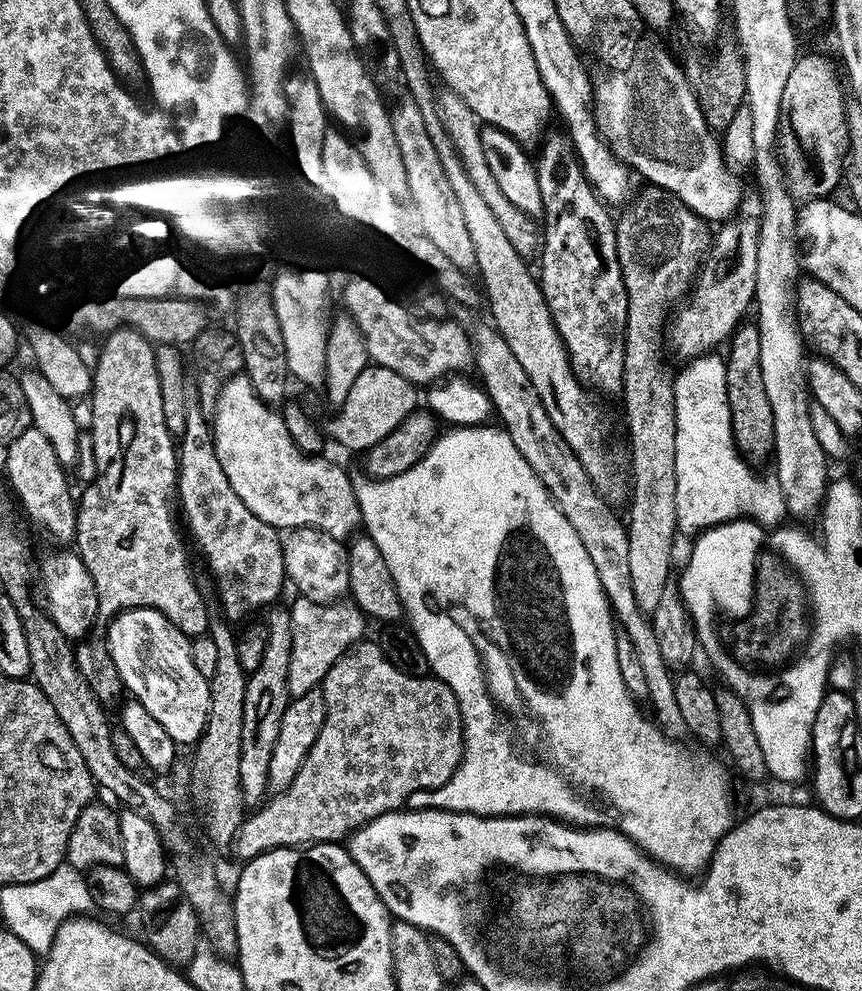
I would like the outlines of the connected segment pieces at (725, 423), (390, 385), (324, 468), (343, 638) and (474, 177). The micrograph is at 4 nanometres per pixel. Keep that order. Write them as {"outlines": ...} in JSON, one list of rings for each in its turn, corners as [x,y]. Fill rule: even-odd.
{"outlines":[[[[709,354],[691,361],[685,368],[688,369],[675,377],[679,531],[695,537],[709,528],[743,519],[755,520],[769,530],[781,527],[790,515],[777,477],[770,474],[759,480],[752,473],[753,465],[745,461],[736,447],[726,394],[725,357]]],[[[369,365],[356,380],[345,406],[335,415],[333,438],[350,452],[367,453],[419,409],[417,393],[417,387],[397,372]]],[[[246,375],[225,383],[218,398],[214,431],[218,462],[222,462],[234,494],[246,502],[250,514],[277,530],[315,528],[341,542],[351,541],[361,531],[357,485],[327,458],[305,455],[291,438],[283,415],[260,400]]],[[[303,598],[291,605],[290,611],[294,634],[294,652],[290,658],[290,694],[297,698],[319,689],[332,667],[355,644],[365,639],[366,617],[358,607],[348,602],[316,604],[313,600]]],[[[447,90],[439,93],[438,107],[442,126],[446,126],[446,134],[454,142],[454,150],[458,154],[458,158],[462,158],[462,166],[466,170],[466,174],[470,176],[470,182],[474,184],[478,194],[482,194],[486,206],[490,206],[494,218],[498,218],[498,223],[506,233],[506,238],[510,238],[514,250],[518,250],[518,254],[525,258],[532,258],[535,252],[537,255],[542,244],[541,229],[533,217],[522,214],[522,210],[518,210],[518,206],[513,206],[507,200],[506,194],[502,194],[498,182],[494,182],[494,174],[490,174],[490,166],[486,166],[486,150],[482,146],[482,121],[476,117],[474,110],[470,110],[470,106],[466,106],[466,102],[462,102],[462,98],[458,98],[458,94]]]]}

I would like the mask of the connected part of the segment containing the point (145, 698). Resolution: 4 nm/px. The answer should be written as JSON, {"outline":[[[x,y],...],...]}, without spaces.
{"outline":[[[131,608],[129,612],[121,612],[107,627],[108,657],[118,670],[119,683],[126,689],[127,695],[146,706],[146,710],[150,710],[150,715],[162,725],[166,734],[170,734],[170,738],[174,738],[178,746],[198,745],[208,728],[212,685],[209,680],[202,678],[201,672],[194,666],[189,637],[172,625],[163,611],[155,612],[153,608]]]}

